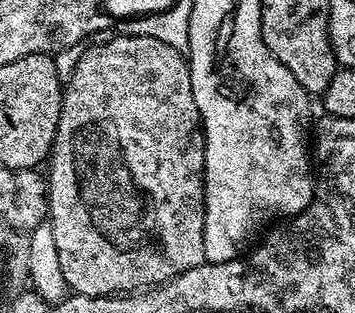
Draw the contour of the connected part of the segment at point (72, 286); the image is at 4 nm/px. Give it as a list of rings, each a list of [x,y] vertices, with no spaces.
[[[126,32],[122,37],[110,36],[102,45],[90,44],[82,52],[75,71],[64,82],[61,95],[61,114],[59,115],[59,127],[53,140],[53,151],[48,158],[49,173],[47,172],[47,192],[49,195],[49,212],[47,222],[55,239],[56,250],[59,253],[59,267],[62,268],[63,279],[68,288],[74,294],[82,293],[88,297],[111,297],[114,295],[128,295],[138,291],[144,291],[150,287],[164,285],[166,281],[183,275],[183,271],[191,271],[191,267],[199,267],[206,264],[205,252],[203,251],[203,231],[205,230],[205,131],[201,128],[201,116],[199,107],[195,107],[195,95],[191,95],[191,71],[186,54],[175,47],[167,47],[167,43],[159,43],[159,39],[150,37],[136,37]]]

